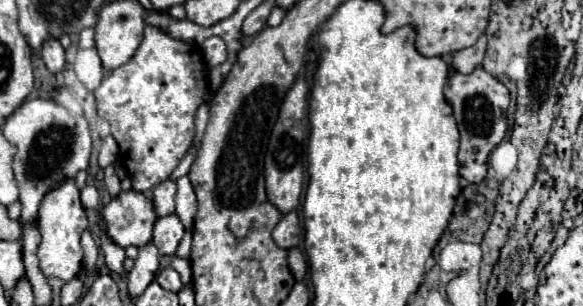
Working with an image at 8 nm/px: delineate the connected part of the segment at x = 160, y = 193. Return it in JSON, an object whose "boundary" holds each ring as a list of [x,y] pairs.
{"boundary":[[[165,180],[153,190],[153,208],[157,218],[169,216],[175,212],[175,192],[177,192],[177,186],[173,180]]]}

